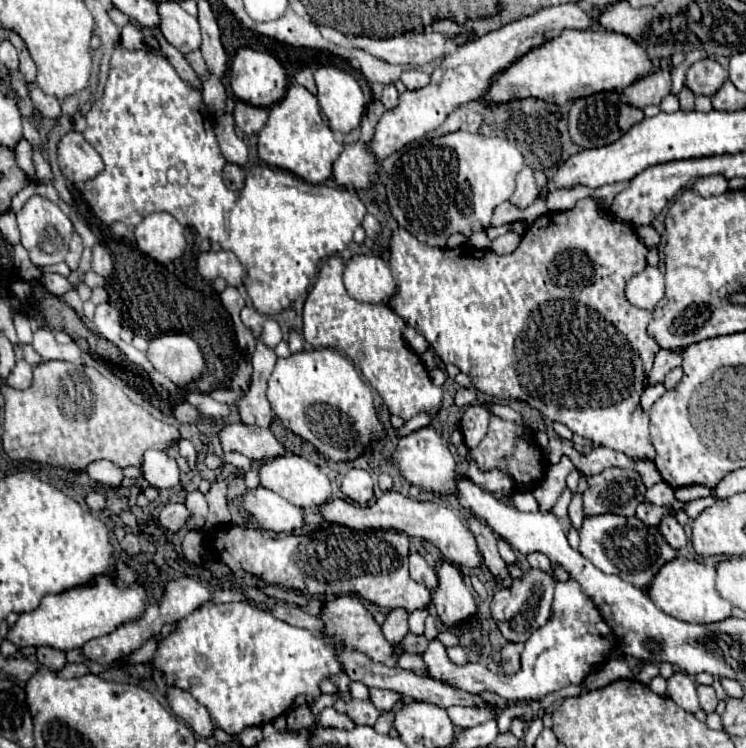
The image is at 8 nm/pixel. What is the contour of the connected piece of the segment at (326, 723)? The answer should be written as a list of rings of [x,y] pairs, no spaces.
[[[324,708],[318,714],[318,726],[350,730],[350,728],[354,728],[354,722],[350,722],[350,718],[346,718],[346,714],[338,714],[334,708]]]

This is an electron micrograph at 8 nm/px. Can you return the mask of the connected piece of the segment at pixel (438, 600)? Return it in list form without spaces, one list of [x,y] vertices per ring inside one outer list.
[[[440,564],[436,568],[436,574],[438,586],[434,590],[432,602],[438,618],[444,622],[446,628],[462,626],[476,612],[472,590],[464,584],[462,574],[454,564]]]

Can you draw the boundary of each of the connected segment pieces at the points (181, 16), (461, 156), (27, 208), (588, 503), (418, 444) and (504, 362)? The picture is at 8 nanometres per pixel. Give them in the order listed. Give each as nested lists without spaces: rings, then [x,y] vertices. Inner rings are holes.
[[[162,2],[160,12],[160,30],[164,38],[176,46],[182,54],[190,54],[202,46],[202,34],[198,18],[190,16],[180,8],[178,2]]]
[[[452,132],[442,136],[444,144],[456,152],[458,172],[456,188],[450,194],[452,204],[448,206],[448,226],[446,230],[472,234],[474,230],[488,228],[494,208],[508,200],[516,186],[516,174],[524,168],[524,156],[516,146],[498,136],[482,136],[472,132]]]
[[[32,196],[16,216],[18,216],[20,234],[22,234],[22,246],[28,250],[28,256],[34,262],[34,266],[42,268],[64,260],[74,226],[70,218],[58,208],[58,204],[46,200],[44,196]]]
[[[608,468],[588,478],[588,490],[582,494],[584,514],[634,516],[638,502],[644,502],[646,486],[630,468]]]
[[[422,428],[408,436],[402,436],[398,442],[398,448],[394,452],[394,462],[400,466],[404,478],[412,482],[414,486],[420,486],[424,490],[432,490],[440,496],[456,496],[458,494],[458,482],[468,478],[460,472],[458,462],[454,462],[454,456],[450,454],[448,442],[442,438],[442,434],[434,428]]]
[[[584,198],[572,210],[566,210],[566,212],[550,212],[550,214],[540,216],[524,232],[522,242],[514,250],[514,254],[508,254],[508,256],[498,256],[492,250],[478,250],[468,244],[454,248],[454,250],[434,248],[434,246],[420,242],[408,230],[398,226],[390,238],[390,268],[392,268],[392,276],[396,280],[398,290],[388,300],[388,308],[394,314],[398,314],[408,326],[412,326],[416,332],[420,332],[428,340],[428,344],[436,350],[438,358],[444,364],[454,364],[460,368],[460,372],[468,374],[478,390],[482,390],[490,396],[502,398],[502,400],[516,398],[516,400],[528,402],[532,408],[540,410],[546,418],[566,424],[574,434],[592,440],[596,446],[602,444],[606,448],[624,452],[632,460],[654,460],[656,450],[650,442],[650,418],[648,418],[648,412],[642,410],[642,406],[640,406],[640,396],[642,396],[644,388],[648,386],[648,376],[650,376],[650,370],[652,370],[652,364],[654,364],[654,358],[656,358],[660,346],[654,340],[654,336],[650,336],[650,332],[648,332],[648,324],[652,322],[652,312],[632,306],[624,294],[628,280],[632,276],[640,274],[648,266],[646,254],[648,254],[648,248],[636,236],[636,230],[632,228],[632,224],[622,222],[616,216],[612,216],[610,212],[600,210],[600,204],[594,198]]]

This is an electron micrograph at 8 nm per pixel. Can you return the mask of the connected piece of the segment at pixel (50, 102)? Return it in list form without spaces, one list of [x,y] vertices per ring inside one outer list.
[[[30,84],[30,92],[32,92],[32,102],[38,106],[42,116],[46,116],[54,122],[62,116],[62,108],[60,108],[60,102],[56,98],[42,94],[42,90],[38,90],[38,86],[32,86],[32,84]]]

